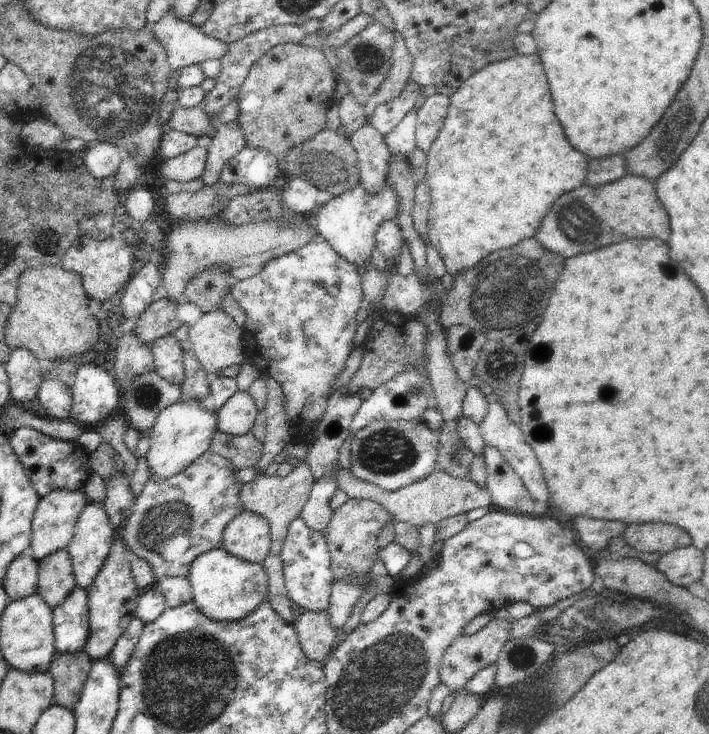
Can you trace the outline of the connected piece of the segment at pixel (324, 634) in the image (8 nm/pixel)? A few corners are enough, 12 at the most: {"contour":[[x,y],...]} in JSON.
{"contour":[[328,611],[297,614],[306,658],[324,662],[340,639]]}

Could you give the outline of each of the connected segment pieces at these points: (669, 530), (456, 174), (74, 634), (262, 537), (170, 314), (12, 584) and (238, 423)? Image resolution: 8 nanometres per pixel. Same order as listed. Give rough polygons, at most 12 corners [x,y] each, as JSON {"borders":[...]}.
{"borders":[[[631,524],[623,538],[638,552],[663,555],[693,544],[683,528]],[[538,53],[460,84],[427,152],[446,272],[540,232],[590,159]],[[76,585],[53,610],[55,650],[84,651],[88,591]],[[244,510],[224,528],[222,546],[246,562],[264,562],[268,520]],[[158,297],[133,329],[151,345],[180,327],[178,304]],[[28,552],[2,582],[10,603],[37,593],[38,564]],[[236,391],[218,410],[218,431],[242,436],[258,408],[250,392]]]}

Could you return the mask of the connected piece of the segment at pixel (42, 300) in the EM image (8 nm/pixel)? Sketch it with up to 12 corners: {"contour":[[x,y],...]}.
{"contour":[[26,270],[5,328],[11,351],[64,361],[100,334],[81,276]]}

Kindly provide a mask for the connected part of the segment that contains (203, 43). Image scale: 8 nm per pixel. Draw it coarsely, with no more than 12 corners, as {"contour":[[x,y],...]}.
{"contour":[[172,7],[152,34],[178,71],[224,58],[230,48]]}

